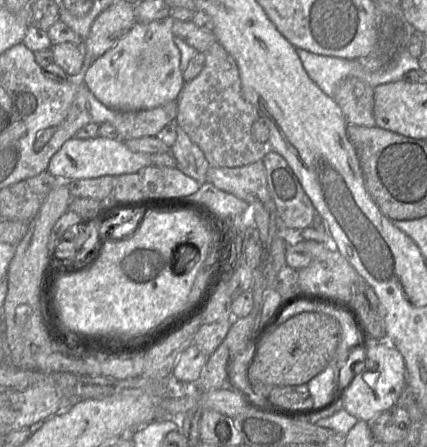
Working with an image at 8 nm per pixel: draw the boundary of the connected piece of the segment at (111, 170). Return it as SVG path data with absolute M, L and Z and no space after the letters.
M103 137L91 139L72 138L64 143L52 157L47 172L56 178L81 180L102 176L119 177L125 174L138 173L151 165L151 154L131 151L122 140L111 140Z

